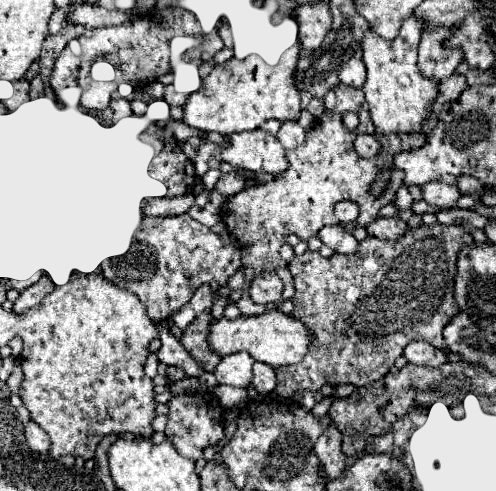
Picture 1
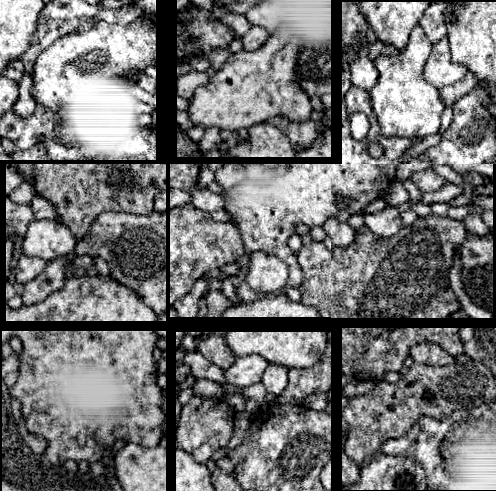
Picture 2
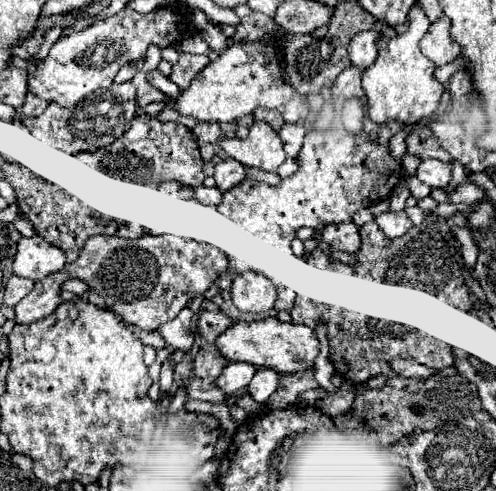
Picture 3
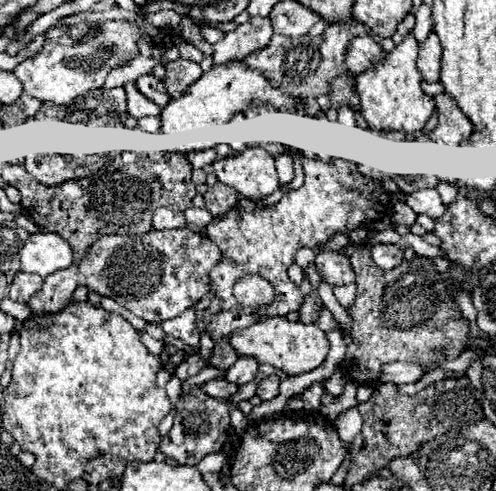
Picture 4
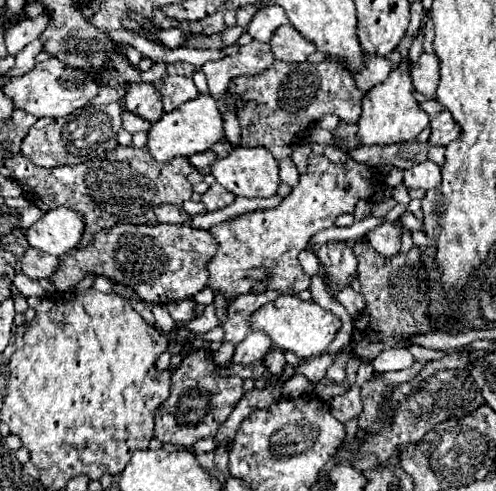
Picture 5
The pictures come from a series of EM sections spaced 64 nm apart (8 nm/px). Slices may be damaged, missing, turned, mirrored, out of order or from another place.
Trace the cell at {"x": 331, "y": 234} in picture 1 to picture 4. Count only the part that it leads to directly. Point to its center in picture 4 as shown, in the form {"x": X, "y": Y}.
{"x": 335, "y": 269}

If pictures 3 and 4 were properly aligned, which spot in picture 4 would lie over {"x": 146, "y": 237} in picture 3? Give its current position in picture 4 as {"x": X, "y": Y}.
{"x": 152, "y": 231}

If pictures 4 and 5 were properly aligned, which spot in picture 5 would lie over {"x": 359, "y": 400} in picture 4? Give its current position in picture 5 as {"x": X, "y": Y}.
{"x": 359, "y": 384}

